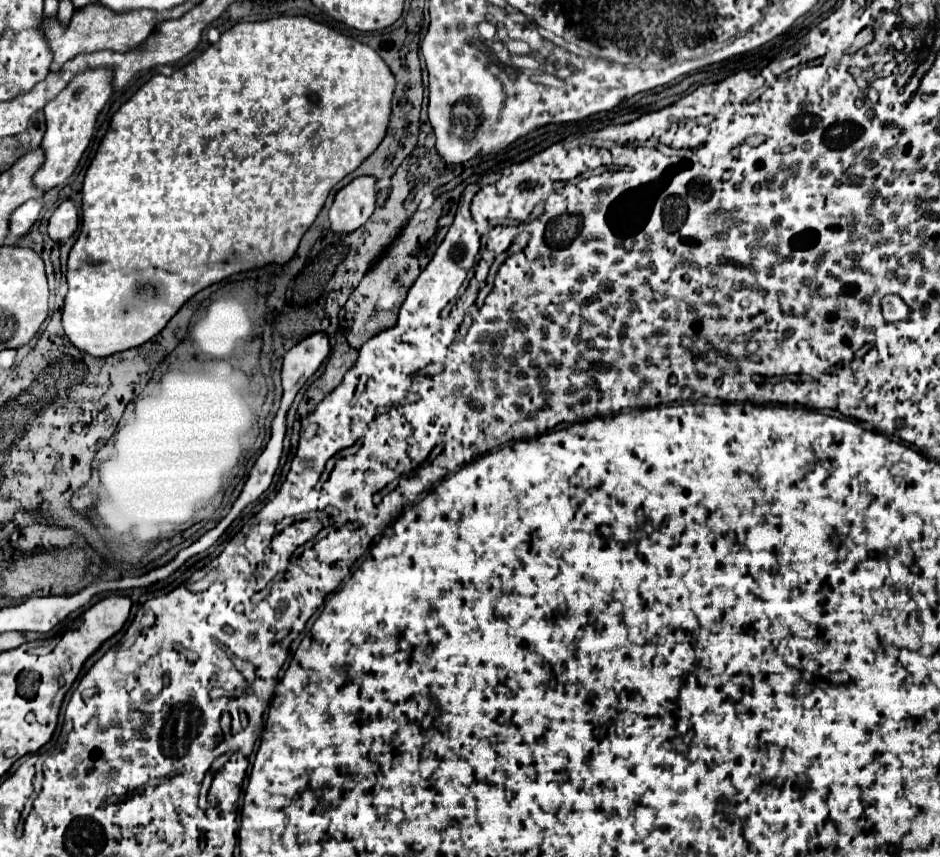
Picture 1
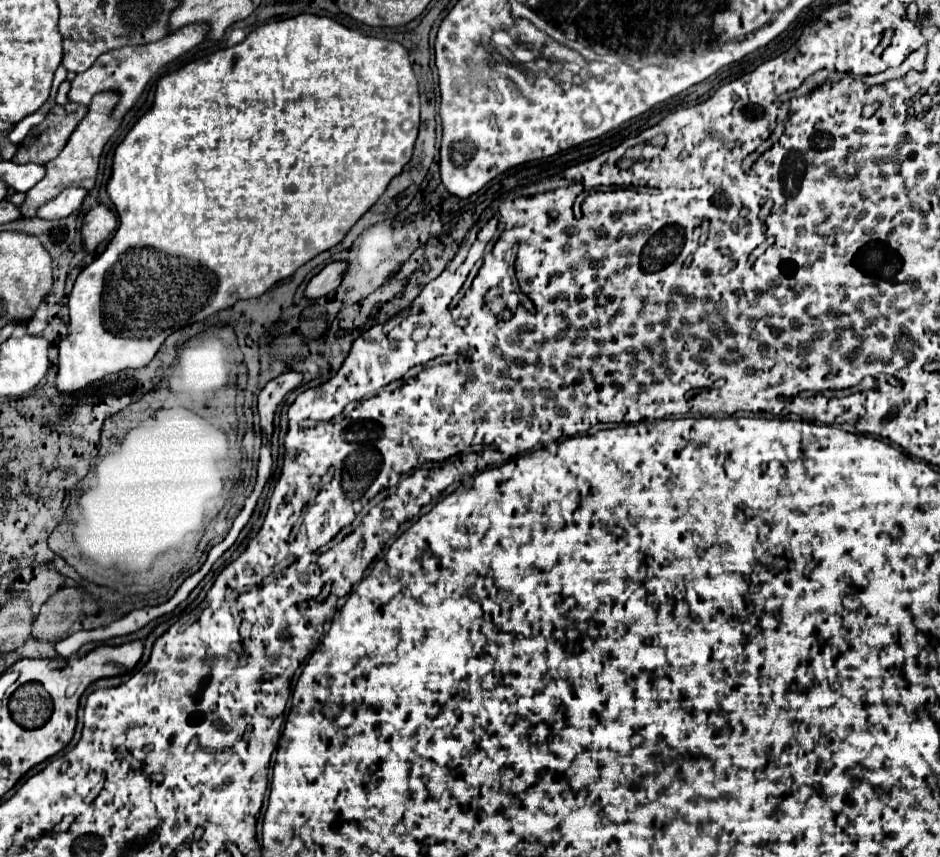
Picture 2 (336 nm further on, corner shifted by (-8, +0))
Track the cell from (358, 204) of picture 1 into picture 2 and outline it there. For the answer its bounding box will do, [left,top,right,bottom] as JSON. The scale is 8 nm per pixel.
[304,261,348,301]

